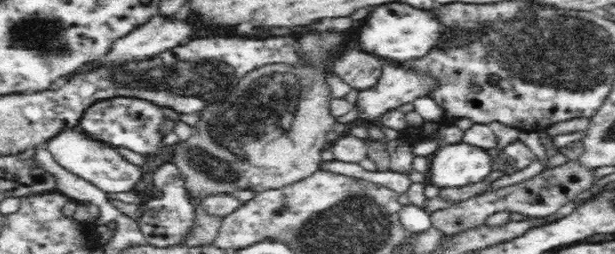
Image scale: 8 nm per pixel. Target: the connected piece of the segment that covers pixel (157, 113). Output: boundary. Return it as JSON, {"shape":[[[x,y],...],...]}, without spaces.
{"shape":[[[113,98],[105,102],[93,104],[78,122],[79,133],[85,134],[91,140],[103,142],[110,148],[127,148],[145,158],[157,155],[165,146],[161,134],[161,126],[165,123],[163,108],[153,106],[151,102],[141,102],[133,98]]]}

